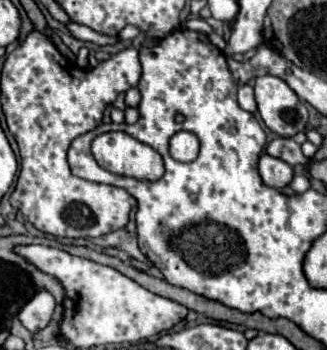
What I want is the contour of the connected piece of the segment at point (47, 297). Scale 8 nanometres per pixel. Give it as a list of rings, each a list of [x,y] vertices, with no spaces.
[[[38,290],[20,310],[18,310],[18,320],[22,322],[24,328],[28,328],[32,334],[36,330],[42,330],[48,326],[52,312],[56,308],[56,300],[48,290]]]

